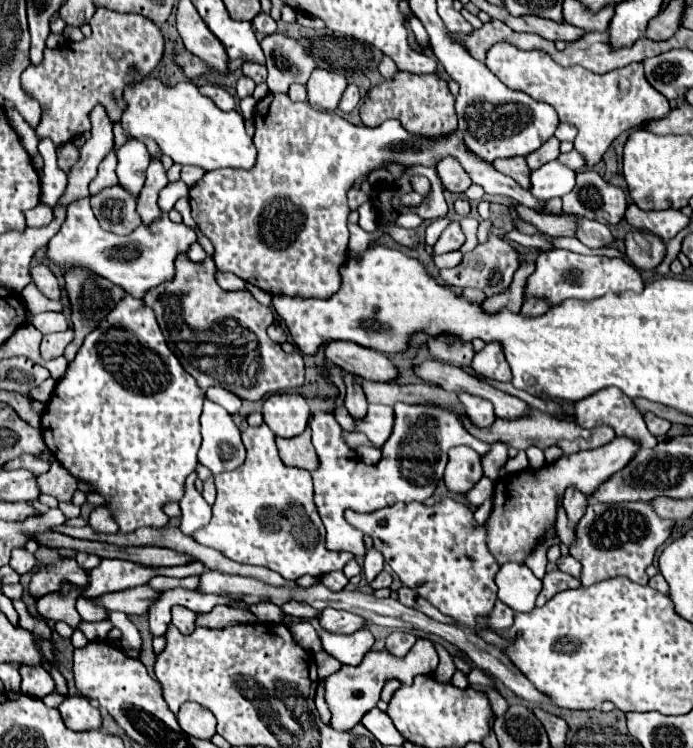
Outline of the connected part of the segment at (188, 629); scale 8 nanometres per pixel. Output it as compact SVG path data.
M173 607L171 609L171 615L173 615L173 625L183 633L183 635L189 635L193 633L195 629L195 613L193 611L187 611L185 607Z

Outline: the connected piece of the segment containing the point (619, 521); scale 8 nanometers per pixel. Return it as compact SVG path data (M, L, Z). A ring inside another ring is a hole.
M589 503L583 519L577 523L577 543L569 547L571 555L581 561L581 583L593 585L609 577L629 577L639 585L647 585L649 577L645 569L653 563L655 551L671 535L675 521L661 519L655 515L649 503Z

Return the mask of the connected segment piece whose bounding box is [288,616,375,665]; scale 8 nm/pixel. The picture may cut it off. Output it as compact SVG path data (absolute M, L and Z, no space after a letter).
M290 616L290 623L288 625L291 628L298 622L310 622L319 637L321 637L321 643L323 643L323 649L333 655L335 659L339 659L341 663L347 663L347 665L359 665L363 655L371 649L373 645L373 635L369 629L361 629L357 633L351 633L351 635L335 635L335 633L327 633L319 627L319 621L317 618L306 619Z

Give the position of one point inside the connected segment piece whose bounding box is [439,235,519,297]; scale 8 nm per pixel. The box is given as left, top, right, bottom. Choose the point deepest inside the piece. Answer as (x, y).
(489, 267)

